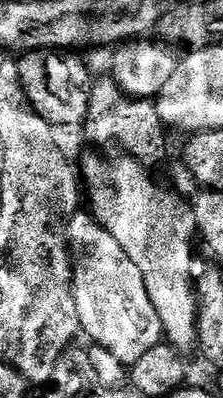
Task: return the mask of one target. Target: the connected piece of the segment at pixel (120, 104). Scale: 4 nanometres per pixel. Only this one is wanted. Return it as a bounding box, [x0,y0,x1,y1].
[82,77,168,169]

